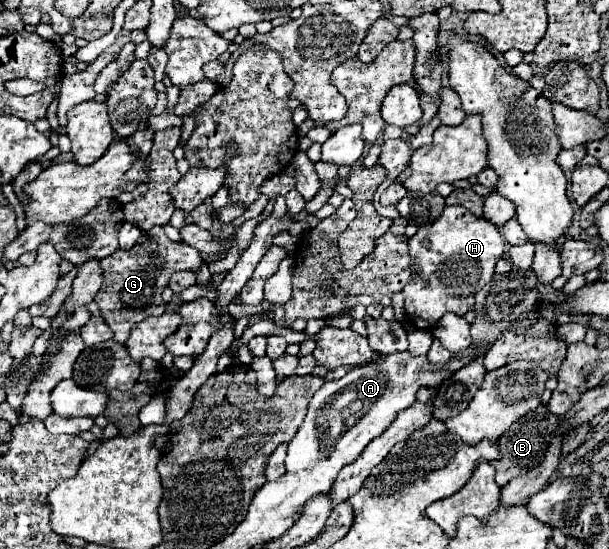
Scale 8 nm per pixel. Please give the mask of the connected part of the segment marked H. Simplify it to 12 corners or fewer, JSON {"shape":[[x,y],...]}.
{"shape":[[465,207],[409,239],[405,311],[431,331],[465,315],[505,241]]}

